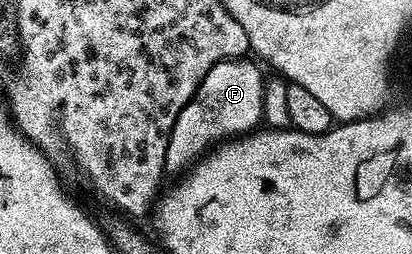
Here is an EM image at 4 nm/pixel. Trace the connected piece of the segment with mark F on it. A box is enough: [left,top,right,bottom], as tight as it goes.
[166,58,266,174]

